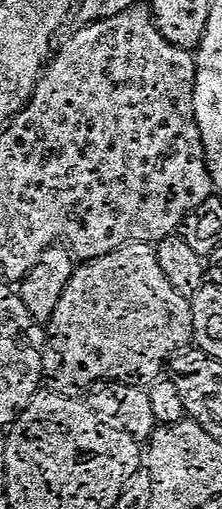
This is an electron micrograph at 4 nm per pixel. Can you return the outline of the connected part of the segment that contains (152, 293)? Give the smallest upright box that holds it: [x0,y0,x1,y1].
[42,242,193,392]

